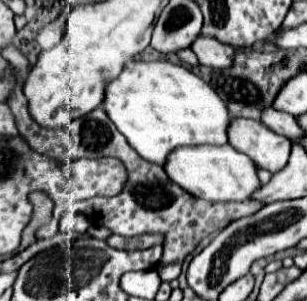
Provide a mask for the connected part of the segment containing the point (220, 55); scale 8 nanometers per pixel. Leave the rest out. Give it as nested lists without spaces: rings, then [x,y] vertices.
[[[203,33],[197,35],[197,39],[193,41],[191,49],[195,51],[195,55],[197,55],[201,65],[215,67],[215,69],[223,69],[223,67],[231,65],[233,55],[235,55],[231,45],[219,43],[217,39],[213,39],[209,35],[203,35]]]

